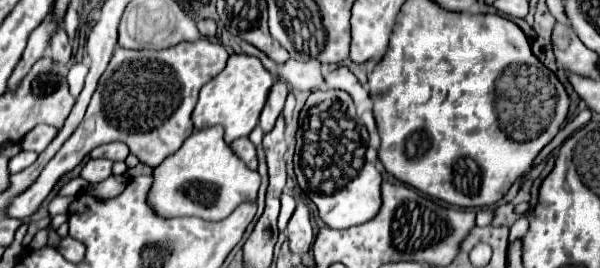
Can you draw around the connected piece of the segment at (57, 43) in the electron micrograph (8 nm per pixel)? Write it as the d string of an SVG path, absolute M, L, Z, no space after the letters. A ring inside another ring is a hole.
M60 26L60 28L54 32L52 40L50 40L50 56L52 56L56 62L60 62L60 64L68 64L68 60L70 60L70 56L72 56L72 42L70 42L70 38L68 38L64 26Z

